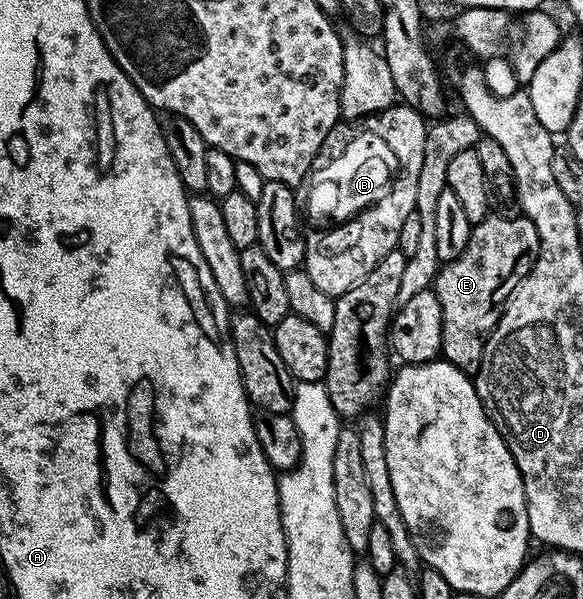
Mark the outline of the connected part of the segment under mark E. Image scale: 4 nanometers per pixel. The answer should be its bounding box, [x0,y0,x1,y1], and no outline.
[434,212,539,376]

